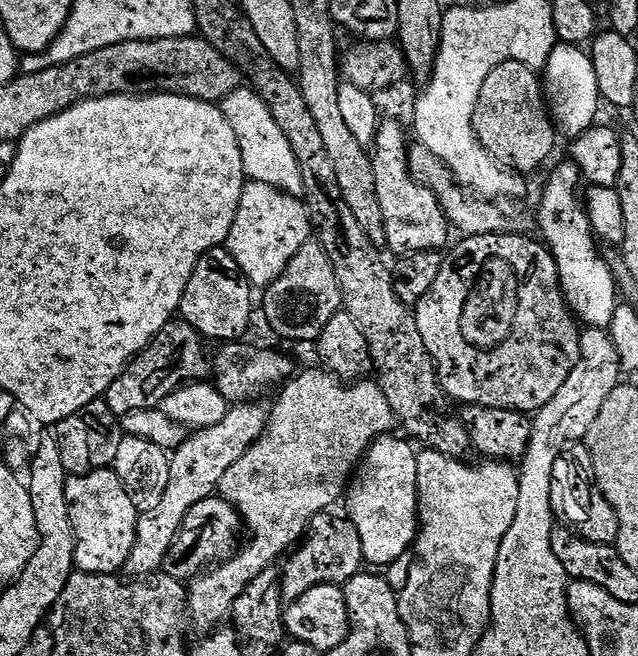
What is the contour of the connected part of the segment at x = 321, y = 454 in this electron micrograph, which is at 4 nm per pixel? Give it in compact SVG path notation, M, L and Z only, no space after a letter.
M315 367L297 376L295 373L279 389L280 397L276 405L271 405L266 430L258 442L254 442L254 446L250 446L250 450L246 450L246 454L242 454L242 458L238 458L238 462L234 462L234 466L230 466L230 470L226 470L226 475L222 477L219 495L235 506L243 527L252 531L252 541L245 548L243 545L232 559L200 573L187 585L187 615L191 623L192 620L196 623L197 630L204 632L200 634L211 633L217 626L223 625L231 617L234 602L238 602L242 590L246 590L246 586L250 586L258 574L273 567L277 563L275 560L279 561L307 533L308 524L318 513L329 511L336 506L332 504L339 500L341 503L368 447L379 436L393 431L394 417L390 402L386 402L386 394L382 394L379 384L368 378L347 384L323 367Z

